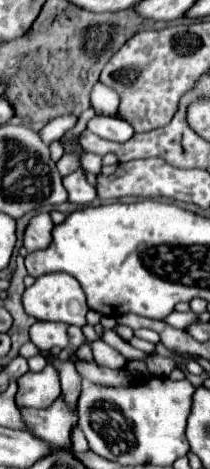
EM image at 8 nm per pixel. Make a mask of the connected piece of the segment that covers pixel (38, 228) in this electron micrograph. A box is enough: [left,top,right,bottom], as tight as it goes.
[24,212,54,252]

